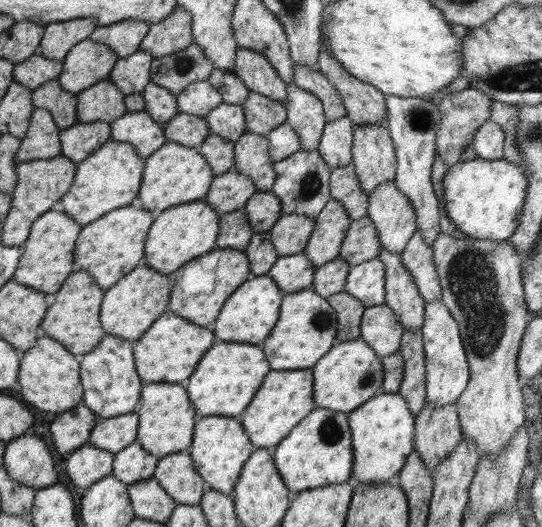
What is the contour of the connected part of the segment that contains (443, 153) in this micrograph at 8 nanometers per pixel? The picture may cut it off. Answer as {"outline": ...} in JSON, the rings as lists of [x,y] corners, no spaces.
{"outline":[[[467,87],[446,95],[439,103],[437,107],[441,114],[441,123],[436,133],[435,145],[437,155],[444,162],[446,170],[450,170],[452,166],[462,162],[461,154],[470,148],[475,132],[483,122],[491,120],[491,106],[494,102],[496,101],[492,101],[488,95]]]}

